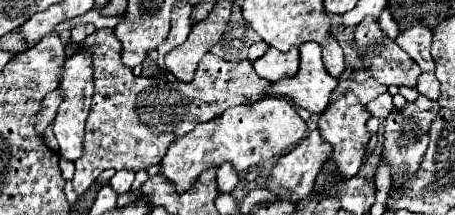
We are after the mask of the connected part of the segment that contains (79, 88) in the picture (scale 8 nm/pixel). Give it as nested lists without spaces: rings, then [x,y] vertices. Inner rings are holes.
[[[83,49],[65,61],[65,77],[61,81],[61,89],[65,91],[65,99],[59,107],[57,117],[55,117],[53,131],[55,131],[55,137],[59,141],[59,155],[73,163],[83,155],[85,121],[89,115],[91,97],[93,97],[93,51],[91,49]]]

